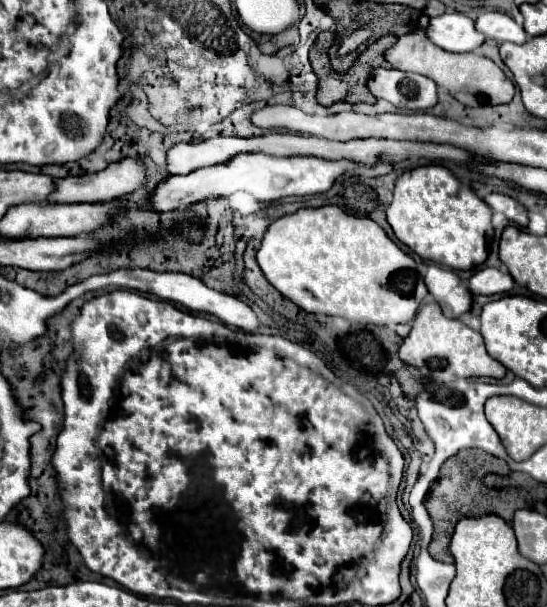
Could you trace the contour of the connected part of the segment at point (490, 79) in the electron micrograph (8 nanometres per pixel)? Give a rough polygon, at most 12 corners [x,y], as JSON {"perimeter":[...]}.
{"perimeter":[[423,30],[385,60],[425,74],[465,106],[509,104],[515,86],[493,60],[437,48]]}

